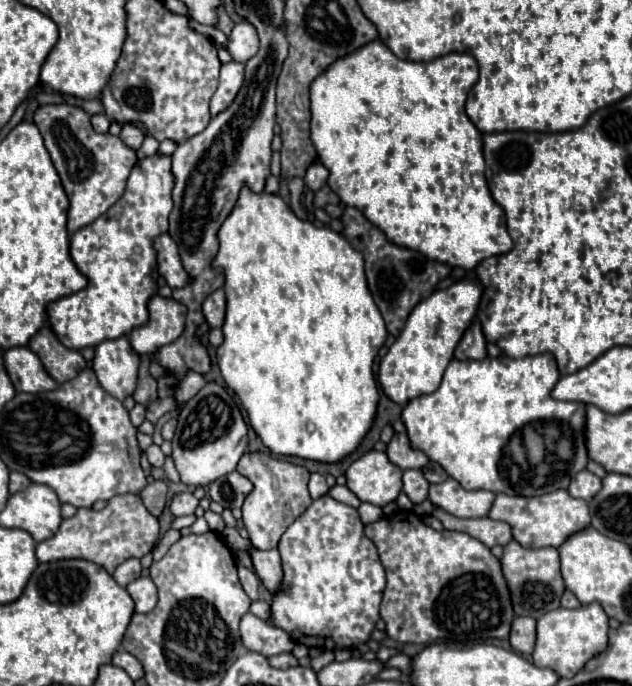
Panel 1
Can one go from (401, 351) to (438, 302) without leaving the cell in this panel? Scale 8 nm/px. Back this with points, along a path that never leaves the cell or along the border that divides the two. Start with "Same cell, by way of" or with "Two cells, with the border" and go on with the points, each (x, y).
Same cell, by way of (407, 331)

